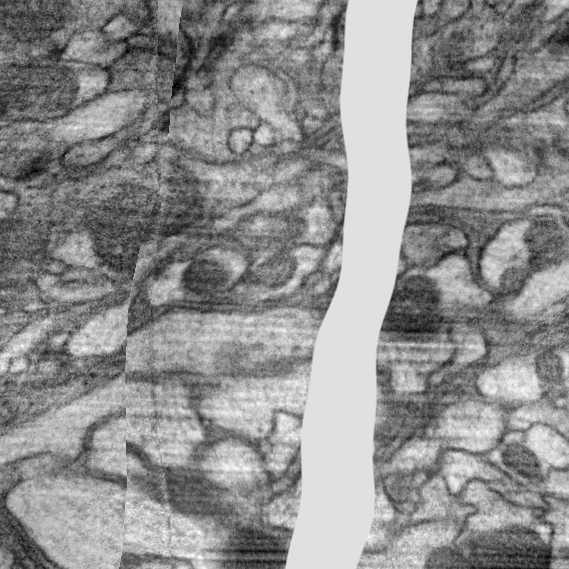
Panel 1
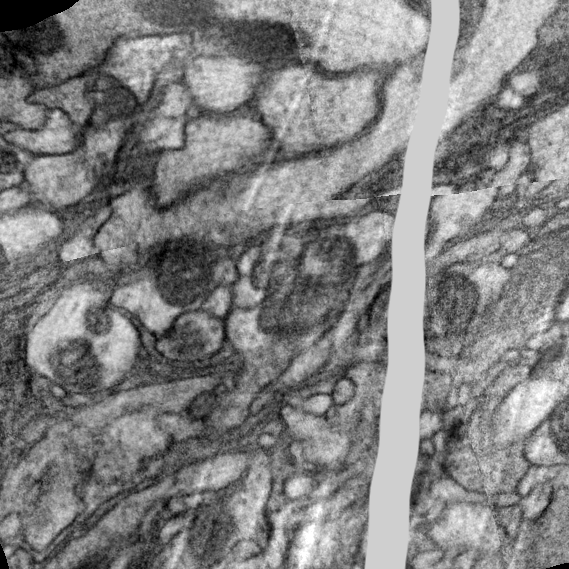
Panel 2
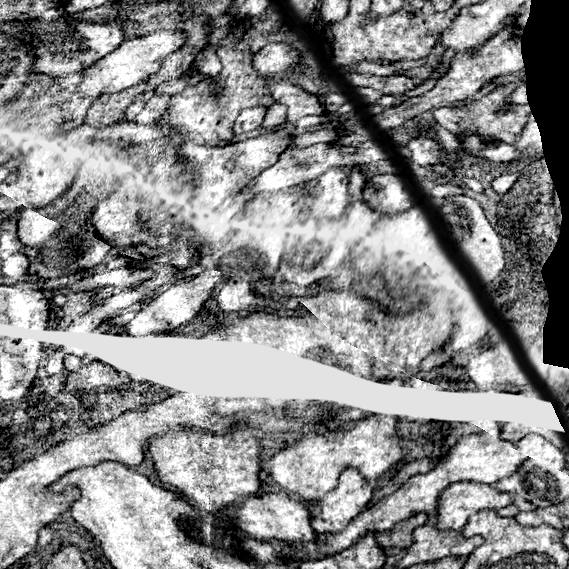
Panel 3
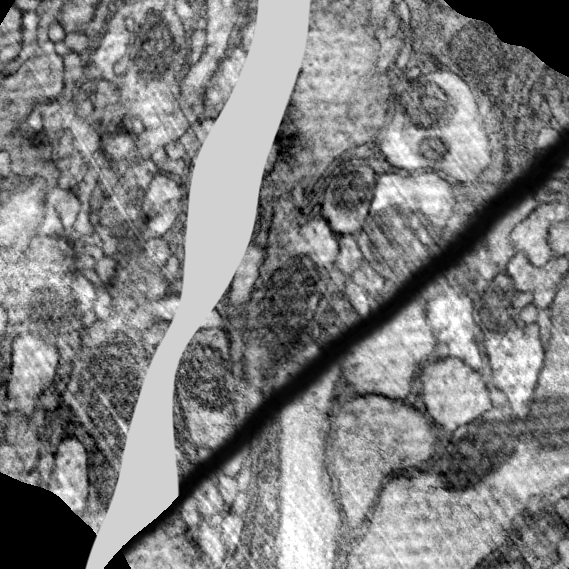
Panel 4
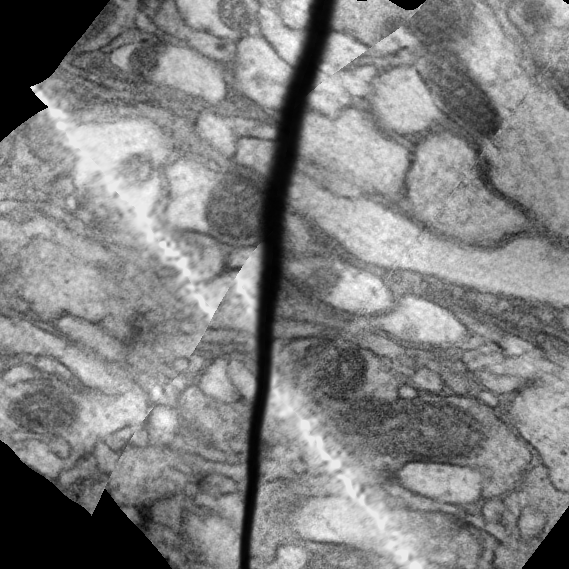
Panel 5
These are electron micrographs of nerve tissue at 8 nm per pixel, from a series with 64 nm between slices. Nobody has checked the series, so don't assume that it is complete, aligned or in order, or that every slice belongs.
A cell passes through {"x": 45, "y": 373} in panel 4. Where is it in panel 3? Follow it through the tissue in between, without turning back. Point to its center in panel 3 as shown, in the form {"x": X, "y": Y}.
{"x": 129, "y": 65}

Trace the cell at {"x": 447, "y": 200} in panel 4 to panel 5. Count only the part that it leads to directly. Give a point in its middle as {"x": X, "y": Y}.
{"x": 227, "y": 204}

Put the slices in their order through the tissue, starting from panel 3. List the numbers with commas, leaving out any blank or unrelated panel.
3, 1, 2, 5, 4

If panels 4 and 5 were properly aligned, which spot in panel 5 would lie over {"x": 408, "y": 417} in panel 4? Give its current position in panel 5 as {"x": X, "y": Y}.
{"x": 427, "y": 151}

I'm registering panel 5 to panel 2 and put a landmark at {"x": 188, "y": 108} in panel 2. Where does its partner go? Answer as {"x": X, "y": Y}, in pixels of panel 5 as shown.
{"x": 367, "y": 98}

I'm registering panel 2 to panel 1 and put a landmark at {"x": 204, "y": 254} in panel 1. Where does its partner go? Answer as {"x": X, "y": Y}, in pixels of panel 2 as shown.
{"x": 347, "y": 273}

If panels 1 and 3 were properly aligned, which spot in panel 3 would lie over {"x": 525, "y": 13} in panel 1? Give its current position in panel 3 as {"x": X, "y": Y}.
{"x": 469, "y": 12}

